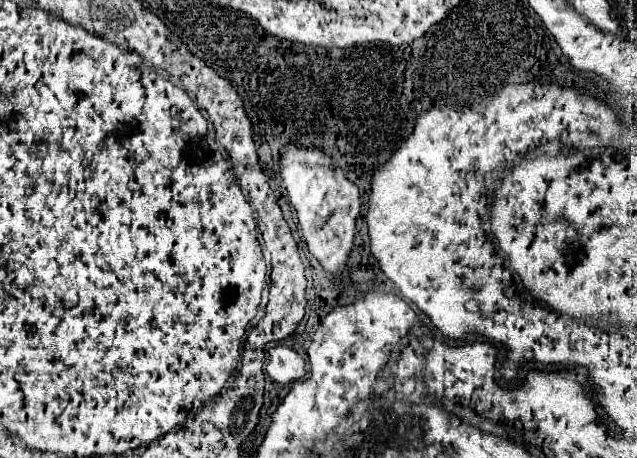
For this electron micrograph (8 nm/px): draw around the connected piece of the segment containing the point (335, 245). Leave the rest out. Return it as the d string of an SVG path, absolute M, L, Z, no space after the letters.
M287 142L279 150L279 174L289 192L291 204L297 210L299 226L309 252L323 264L323 268L337 276L343 268L355 236L355 220L359 216L359 190L347 174L333 162L323 148L301 146Z

